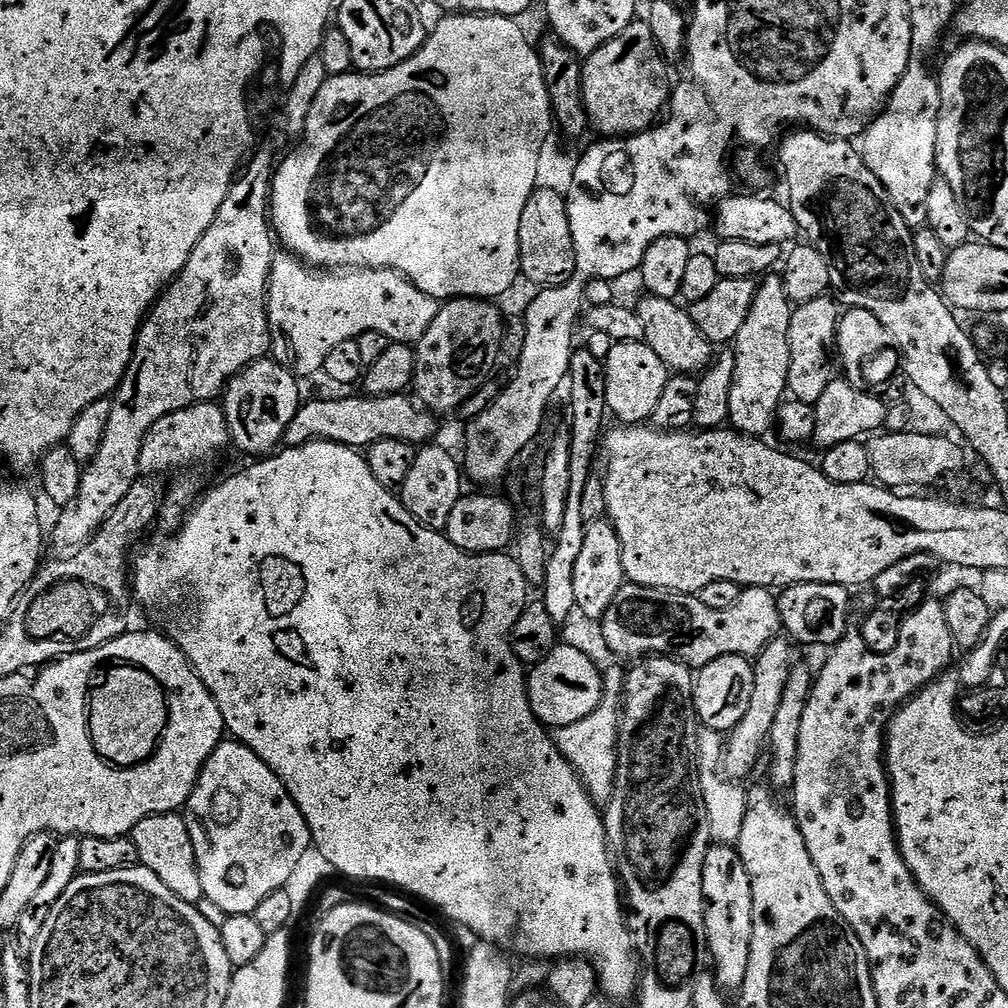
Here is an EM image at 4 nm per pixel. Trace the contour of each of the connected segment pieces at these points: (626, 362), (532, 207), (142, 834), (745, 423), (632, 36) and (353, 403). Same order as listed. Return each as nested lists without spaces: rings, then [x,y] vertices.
[[[621,340],[613,343],[610,354],[602,362],[606,378],[606,402],[609,413],[617,416],[621,425],[643,425],[651,421],[654,406],[662,399],[662,390],[666,390],[666,382],[670,369],[650,350],[643,340]]]
[[[536,187],[522,210],[522,223],[518,226],[520,271],[523,279],[540,288],[556,288],[576,273],[574,238],[570,234],[570,218],[566,196],[555,190]]]
[[[179,811],[159,812],[142,818],[130,834],[134,846],[138,846],[138,858],[143,867],[149,868],[174,894],[178,894],[187,904],[197,905],[204,898],[202,878],[194,854],[194,842],[190,838],[188,821]]]
[[[768,274],[759,281],[753,304],[749,307],[742,328],[738,330],[734,341],[736,365],[734,366],[734,386],[730,386],[731,427],[745,436],[763,437],[763,432],[773,431],[777,412],[788,392],[788,375],[790,374],[790,318],[794,305],[788,299],[784,281],[779,275]]]
[[[647,19],[632,20],[630,26],[626,26],[626,30],[622,30],[622,34],[610,38],[610,42],[606,42],[602,46],[598,46],[598,50],[594,50],[594,54],[590,54],[583,61],[580,69],[582,98],[589,125],[593,129],[597,128],[600,131],[599,135],[604,138],[633,136],[653,127],[661,119],[670,99],[667,67],[669,68],[669,65],[660,53],[660,47],[654,42],[654,34],[650,34]]]
[[[359,395],[344,396],[341,400],[305,399],[298,414],[294,414],[294,418],[290,421],[290,426],[286,426],[283,447],[297,448],[310,443],[311,440],[325,440],[335,444],[345,444],[348,448],[364,450],[369,444],[378,442],[382,438],[404,440],[413,446],[420,446],[435,437],[432,435],[436,432],[437,417],[429,409],[417,403],[411,395]]]

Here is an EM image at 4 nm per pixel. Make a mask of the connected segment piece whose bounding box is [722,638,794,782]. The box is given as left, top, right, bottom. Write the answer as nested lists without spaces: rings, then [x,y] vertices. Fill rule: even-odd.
[[[777,638],[770,641],[760,652],[760,655],[755,657],[754,667],[756,669],[756,677],[754,678],[754,695],[750,698],[750,710],[746,710],[746,718],[742,718],[742,722],[738,722],[738,726],[733,728],[726,736],[726,751],[722,768],[723,771],[736,782],[743,781],[743,776],[751,774],[752,759],[755,758],[756,751],[762,748],[762,746],[767,745],[770,726],[774,726],[774,718],[778,715],[778,702],[782,702],[784,683],[786,682],[788,673],[791,672],[794,667],[791,646],[784,641],[784,638]]]

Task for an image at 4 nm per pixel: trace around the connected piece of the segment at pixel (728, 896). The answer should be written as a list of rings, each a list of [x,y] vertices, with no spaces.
[[[713,843],[705,854],[702,870],[702,894],[706,938],[711,963],[716,963],[714,975],[721,988],[739,990],[746,978],[746,966],[750,962],[750,938],[754,930],[754,902],[750,874],[742,862],[739,851],[733,845]]]

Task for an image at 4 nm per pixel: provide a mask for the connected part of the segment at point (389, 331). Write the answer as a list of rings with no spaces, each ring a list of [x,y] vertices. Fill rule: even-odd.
[[[291,254],[277,255],[272,261],[272,273],[268,279],[268,325],[270,326],[270,334],[272,335],[272,347],[270,349],[271,359],[278,361],[283,368],[288,368],[293,376],[297,378],[315,377],[315,372],[319,373],[324,367],[330,350],[334,350],[334,346],[340,345],[347,340],[354,340],[363,332],[377,332],[378,334],[386,334],[386,338],[390,342],[397,344],[415,345],[417,340],[422,338],[422,334],[426,334],[426,330],[430,326],[430,322],[434,322],[434,318],[438,314],[441,301],[436,300],[430,294],[426,294],[422,290],[418,290],[418,286],[414,286],[393,268],[318,268],[309,266],[303,260],[299,260],[297,256]]]

